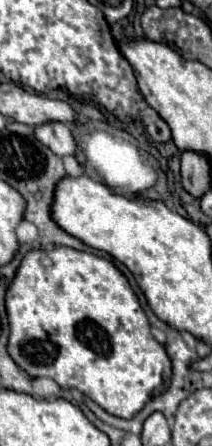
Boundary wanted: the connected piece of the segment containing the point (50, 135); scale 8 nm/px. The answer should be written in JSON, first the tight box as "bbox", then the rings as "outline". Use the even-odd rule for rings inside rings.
{"bbox":[35,122,77,156],"outline":[[[47,122],[35,128],[35,138],[39,138],[47,148],[51,148],[57,156],[75,156],[77,142],[67,124]]]}

